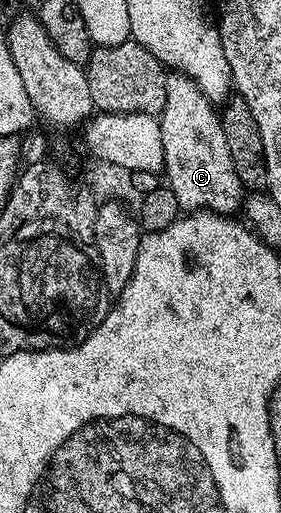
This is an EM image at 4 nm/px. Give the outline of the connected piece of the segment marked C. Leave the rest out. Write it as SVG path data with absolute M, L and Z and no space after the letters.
M171 72L165 80L163 111L157 117L165 148L162 173L173 196L177 196L180 211L210 210L224 216L234 215L234 210L244 205L245 187L233 168L233 156L229 156L220 111L188 74Z

